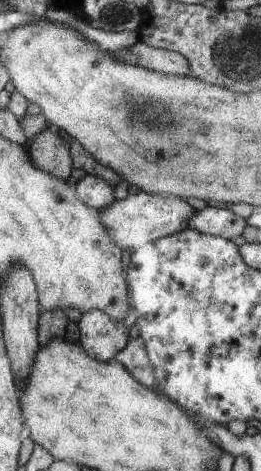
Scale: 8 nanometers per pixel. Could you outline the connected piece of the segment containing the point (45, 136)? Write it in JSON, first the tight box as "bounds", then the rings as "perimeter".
{"bounds":[28,126,73,181],"perimeter":[[[50,126],[41,129],[41,133],[28,142],[34,165],[46,170],[53,177],[68,181],[73,171],[70,144],[61,135],[52,132]]]}

